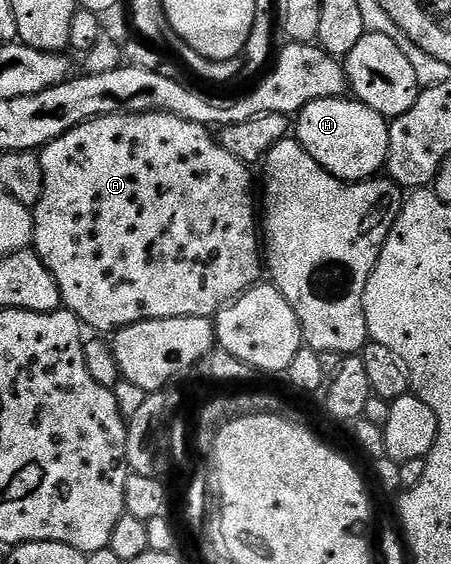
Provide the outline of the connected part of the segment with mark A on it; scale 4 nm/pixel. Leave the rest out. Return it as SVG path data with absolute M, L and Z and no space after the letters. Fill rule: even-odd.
M146 112L145 114L123 114L121 116L98 116L95 120L87 120L81 126L77 126L73 130L66 132L61 138L54 140L52 144L48 144L46 148L38 153L41 162L41 170L43 171L43 193L41 198L33 206L33 215L35 218L35 239L33 241L33 250L41 258L41 262L49 270L49 274L53 274L53 278L59 287L59 293L63 299L62 307L66 311L72 312L73 315L80 320L88 329L96 328L96 333L108 334L114 333L116 330L136 324L142 320L160 320L161 318L181 318L182 316L205 316L214 317L219 309L226 304L236 300L241 293L248 292L256 284L260 283L261 277L265 272L265 256L261 251L261 224L257 219L257 200L251 197L251 172L252 169L248 165L242 164L237 158L233 158L233 154L229 154L229 150L225 150L223 145L219 143L214 135L210 136L208 129L201 124L194 124L185 118L177 118L173 114L165 114L164 112ZM153 220L165 220L169 224L175 226L153 226L149 228L149 224L153 224Z

